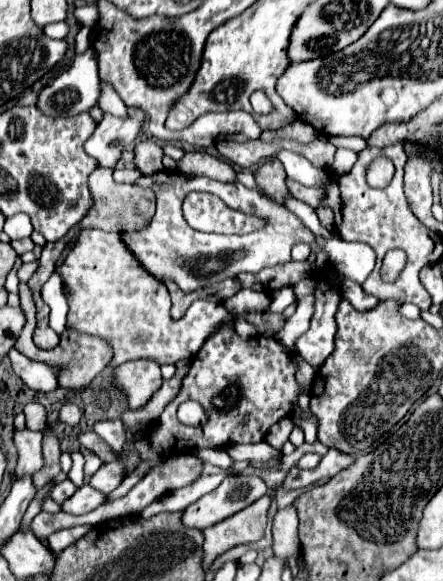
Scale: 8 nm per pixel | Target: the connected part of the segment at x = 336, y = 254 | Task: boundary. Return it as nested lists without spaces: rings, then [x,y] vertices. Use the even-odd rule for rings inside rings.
[[[314,235],[318,247],[328,255],[334,269],[354,283],[364,281],[376,263],[376,253],[368,243],[360,241],[344,241],[340,237],[324,237]]]

